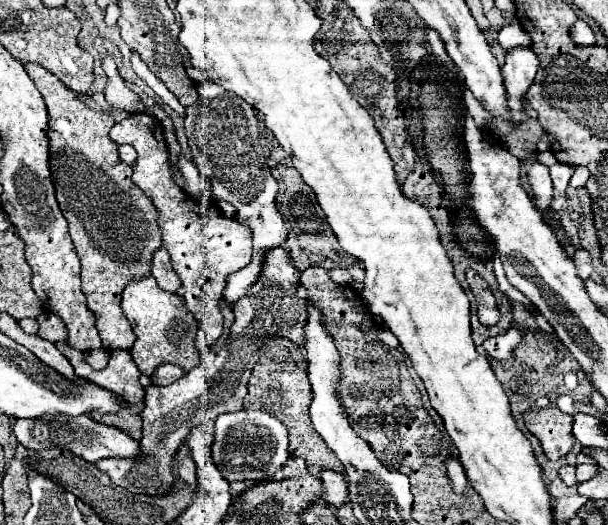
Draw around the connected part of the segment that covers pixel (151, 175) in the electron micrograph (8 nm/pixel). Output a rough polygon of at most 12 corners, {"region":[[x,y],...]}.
{"region":[[115,123],[133,181],[157,209],[161,243],[199,323],[221,337],[227,277],[249,265],[251,229],[173,183],[161,123]]}

